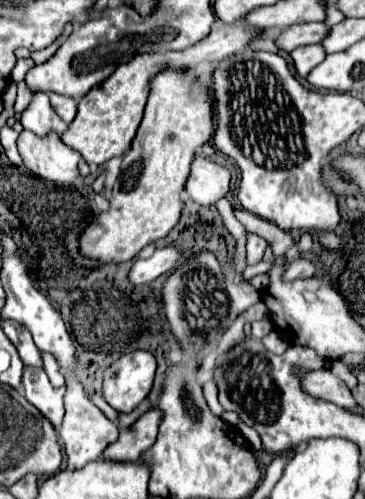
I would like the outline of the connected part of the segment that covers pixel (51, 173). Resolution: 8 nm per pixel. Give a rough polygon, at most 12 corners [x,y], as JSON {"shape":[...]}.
{"shape":[[23,130],[23,164],[57,186],[79,184],[75,150]]}

